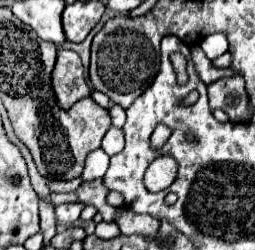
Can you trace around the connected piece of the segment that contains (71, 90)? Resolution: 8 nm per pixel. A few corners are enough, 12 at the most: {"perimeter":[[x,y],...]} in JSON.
{"perimeter":[[59,50],[53,90],[63,108],[91,94],[77,52]]}

